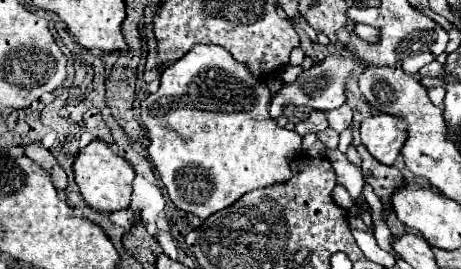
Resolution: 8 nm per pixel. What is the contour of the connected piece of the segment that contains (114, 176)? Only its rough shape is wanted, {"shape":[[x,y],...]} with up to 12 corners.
{"shape":[[94,139],[74,161],[88,207],[130,207],[134,169]]}

